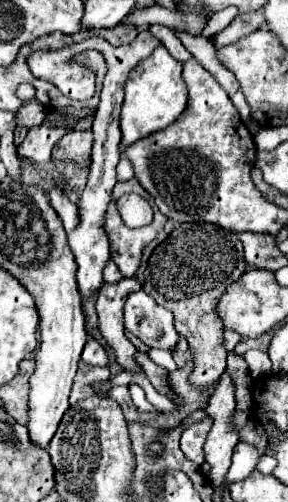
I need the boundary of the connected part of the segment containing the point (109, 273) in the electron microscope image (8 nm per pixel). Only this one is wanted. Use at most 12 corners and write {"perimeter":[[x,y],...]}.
{"perimeter":[[112,259],[104,265],[104,283],[118,283],[122,273]]}

